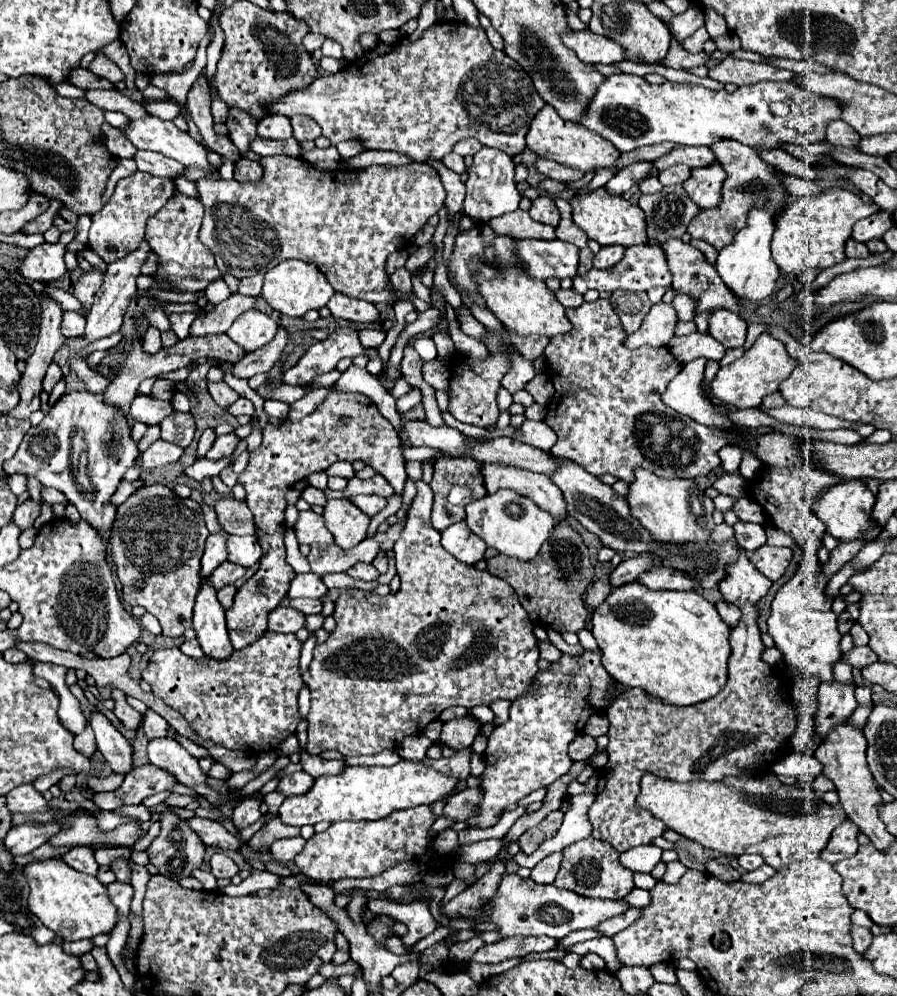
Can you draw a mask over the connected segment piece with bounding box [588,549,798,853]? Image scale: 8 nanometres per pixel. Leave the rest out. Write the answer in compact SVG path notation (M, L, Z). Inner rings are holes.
M744 549L738 551L738 559L732 565L726 565L726 579L720 581L718 589L722 597L734 605L740 607L744 613L740 619L740 625L732 629L730 635L730 669L728 669L728 683L726 687L714 695L712 699L688 707L678 707L678 705L668 705L662 699L644 693L642 689L626 689L612 707L606 709L606 715L610 719L610 729L608 729L608 763L606 763L606 791L602 791L596 801L588 809L588 819L592 823L592 837L602 839L610 843L616 851L628 851L636 845L646 845L652 843L654 837L662 835L666 825L652 817L648 811L634 807L636 795L640 793L640 777L642 773L658 773L660 777L668 777L674 781L720 781L728 775L760 775L762 767L774 757L774 749L782 745L784 739L792 737L796 725L798 725L798 711L792 701L782 693L780 681L772 677L772 667L766 665L760 655L764 651L764 645L760 641L760 631L756 625L756 603L766 595L770 589L772 581L764 577L748 559L748 553Z

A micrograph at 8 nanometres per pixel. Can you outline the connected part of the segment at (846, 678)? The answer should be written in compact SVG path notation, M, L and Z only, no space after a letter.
M838 661L836 667L834 667L834 679L840 681L840 683L846 683L846 685L854 685L856 687L856 683L852 679L852 669L848 669L842 661Z

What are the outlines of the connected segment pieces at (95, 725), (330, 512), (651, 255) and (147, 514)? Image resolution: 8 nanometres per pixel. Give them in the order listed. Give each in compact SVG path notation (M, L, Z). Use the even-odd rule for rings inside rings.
M94 709L88 717L92 731L96 735L98 751L102 753L104 761L116 773L128 773L132 769L132 747L124 739L124 735L110 723L110 719Z
M330 499L324 505L322 517L328 531L334 535L334 543L342 549L350 549L366 539L370 517L348 499Z
M632 245L626 249L626 255L620 263L616 263L612 269L590 269L586 275L576 275L574 279L574 291L576 293L586 293L588 289L596 291L616 291L616 289L626 289L626 291L648 291L652 287L672 287L672 273L668 269L666 253L660 245Z
M162 483L138 487L116 511L110 543L112 561L122 581L122 597L128 605L140 605L152 613L166 637L180 637L192 625L206 537L208 529L200 503L178 497Z

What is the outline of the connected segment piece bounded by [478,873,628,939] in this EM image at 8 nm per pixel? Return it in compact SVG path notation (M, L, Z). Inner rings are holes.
M504 873L494 897L488 903L482 903L478 909L478 919L498 925L502 939L510 937L528 937L528 935L548 935L554 939L566 937L570 931L596 927L600 921L620 915L628 909L622 901L608 899L590 899L580 897L568 889L558 889L554 885L540 885L534 879L522 879L518 873Z

